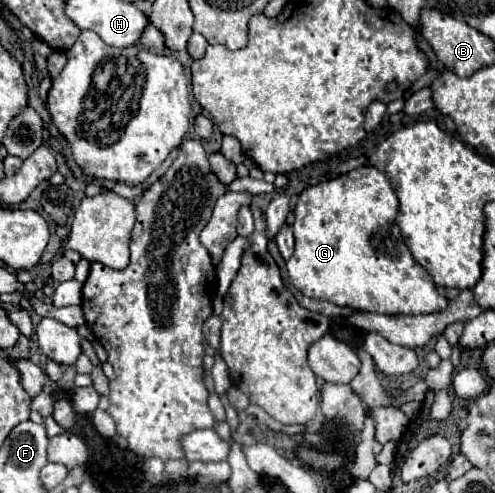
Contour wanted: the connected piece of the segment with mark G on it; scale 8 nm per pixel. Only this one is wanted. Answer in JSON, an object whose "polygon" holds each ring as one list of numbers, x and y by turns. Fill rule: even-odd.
{"polygon":[[364,165,308,187,300,193,294,215,296,249,288,259,288,277,302,295,382,315,432,313,448,305,402,241,396,225,398,197,376,167]]}

